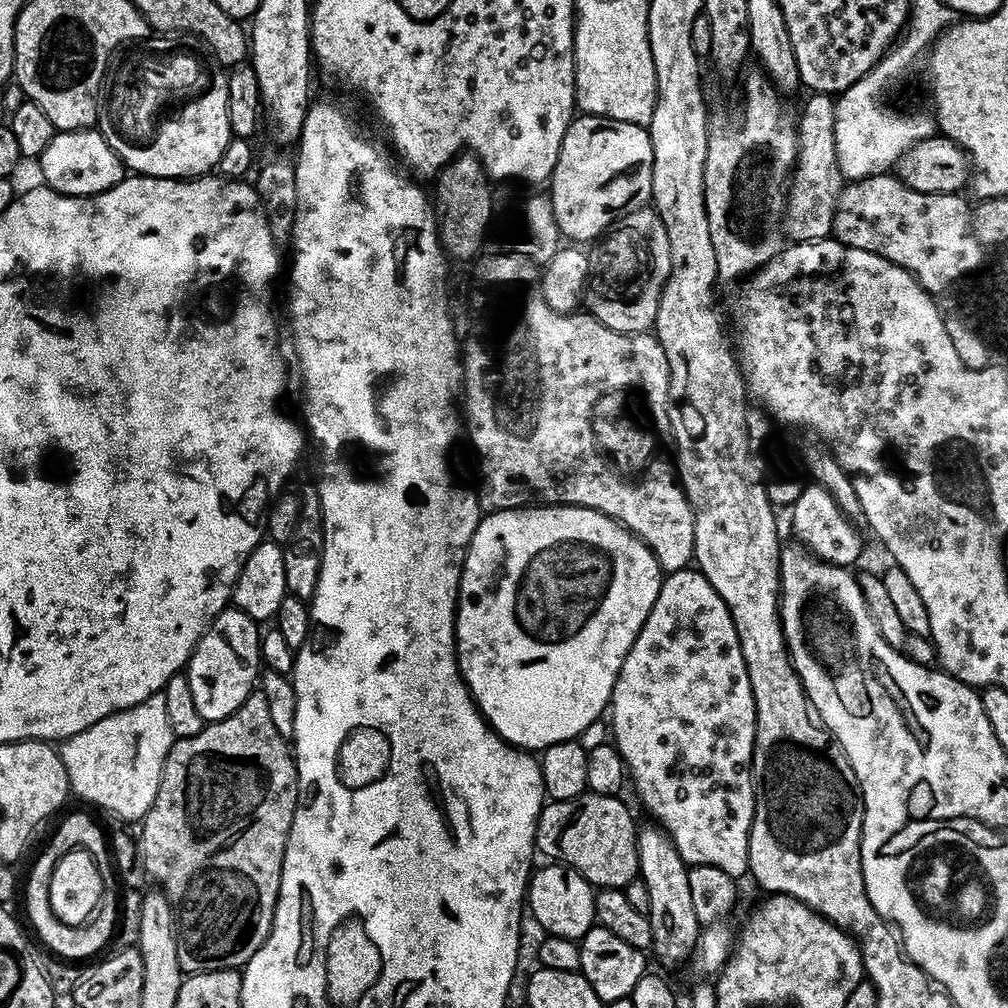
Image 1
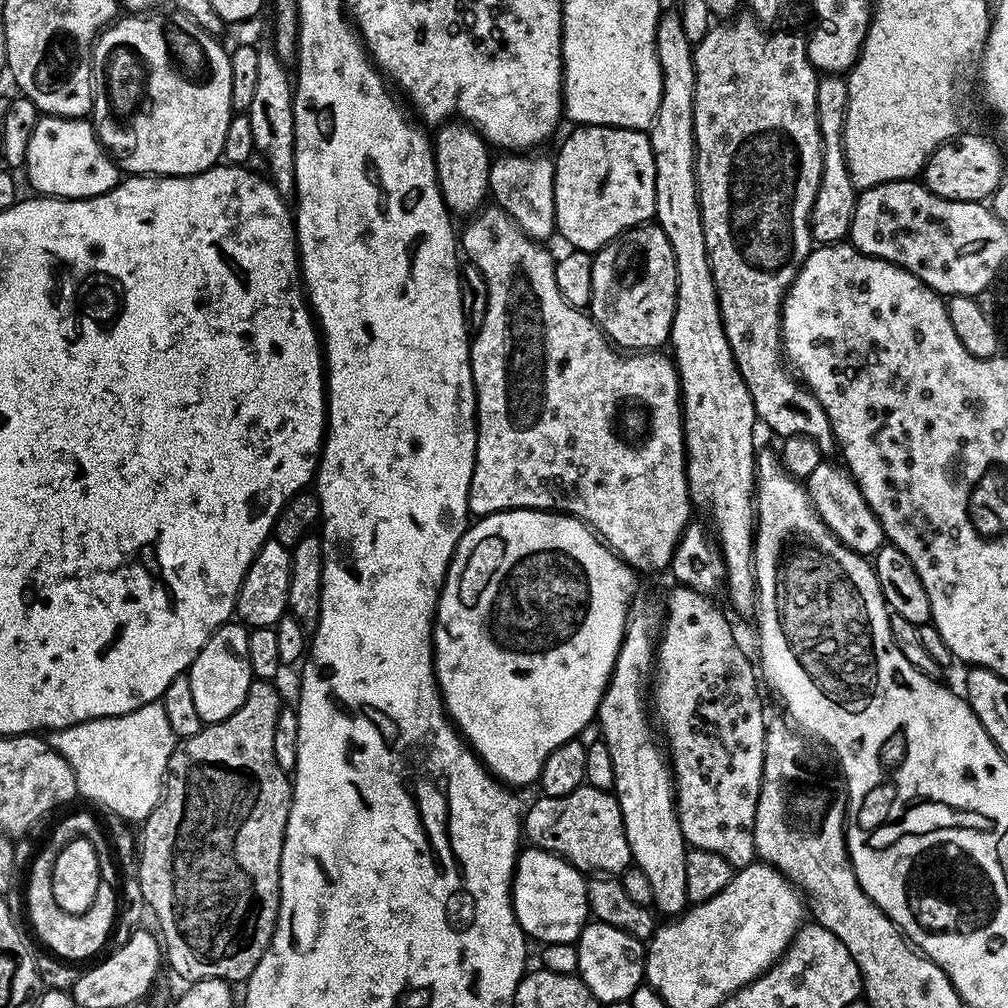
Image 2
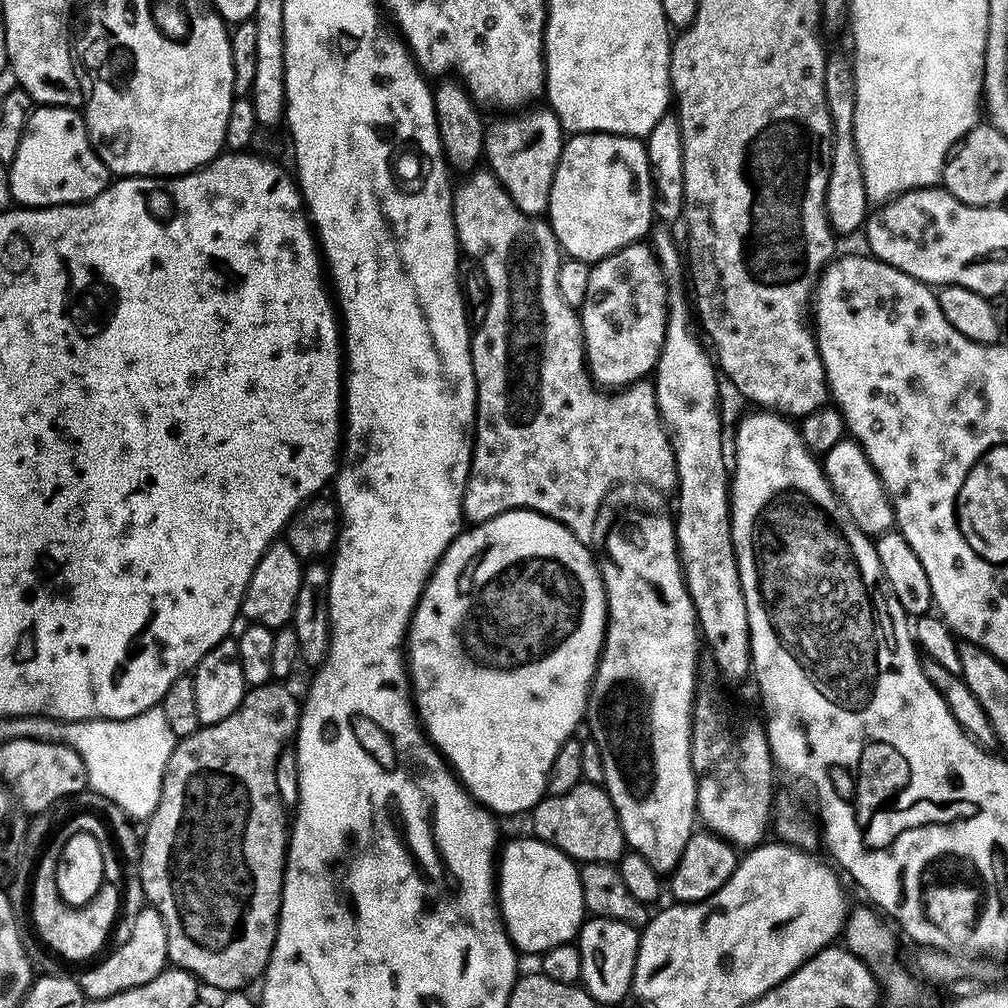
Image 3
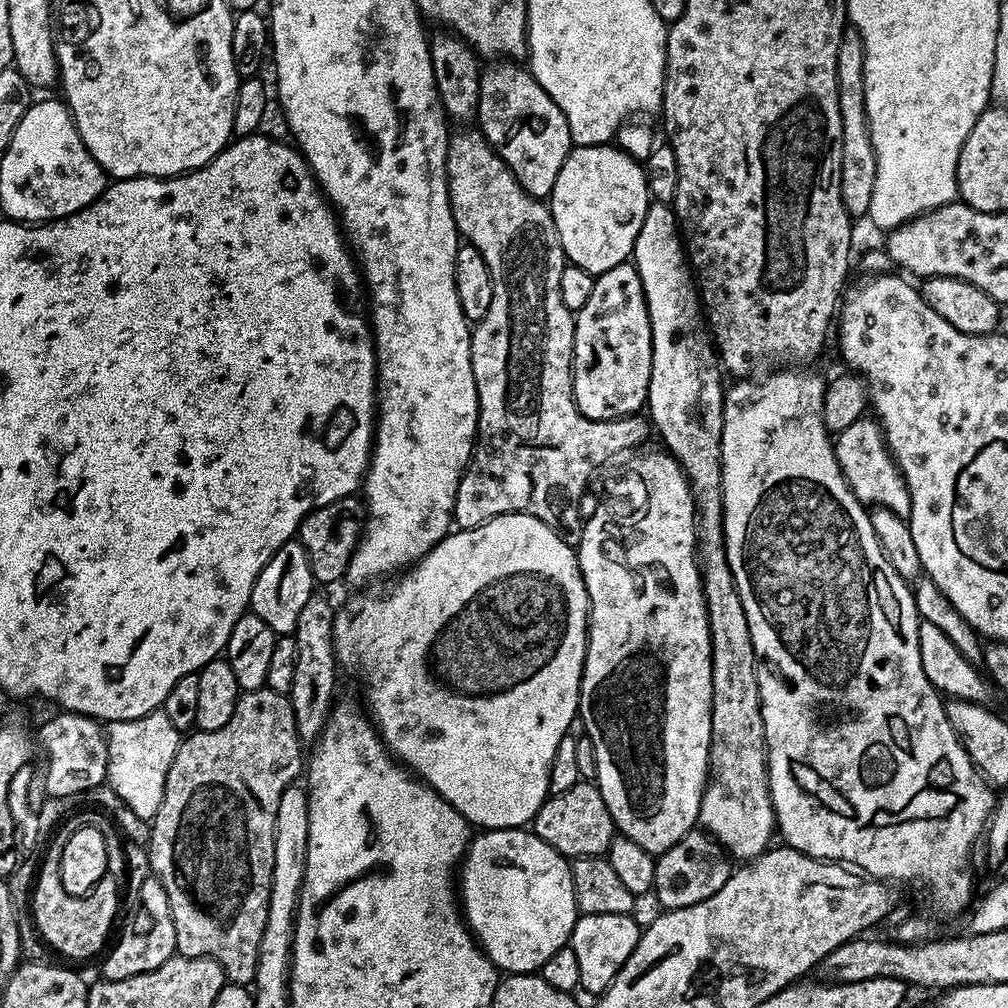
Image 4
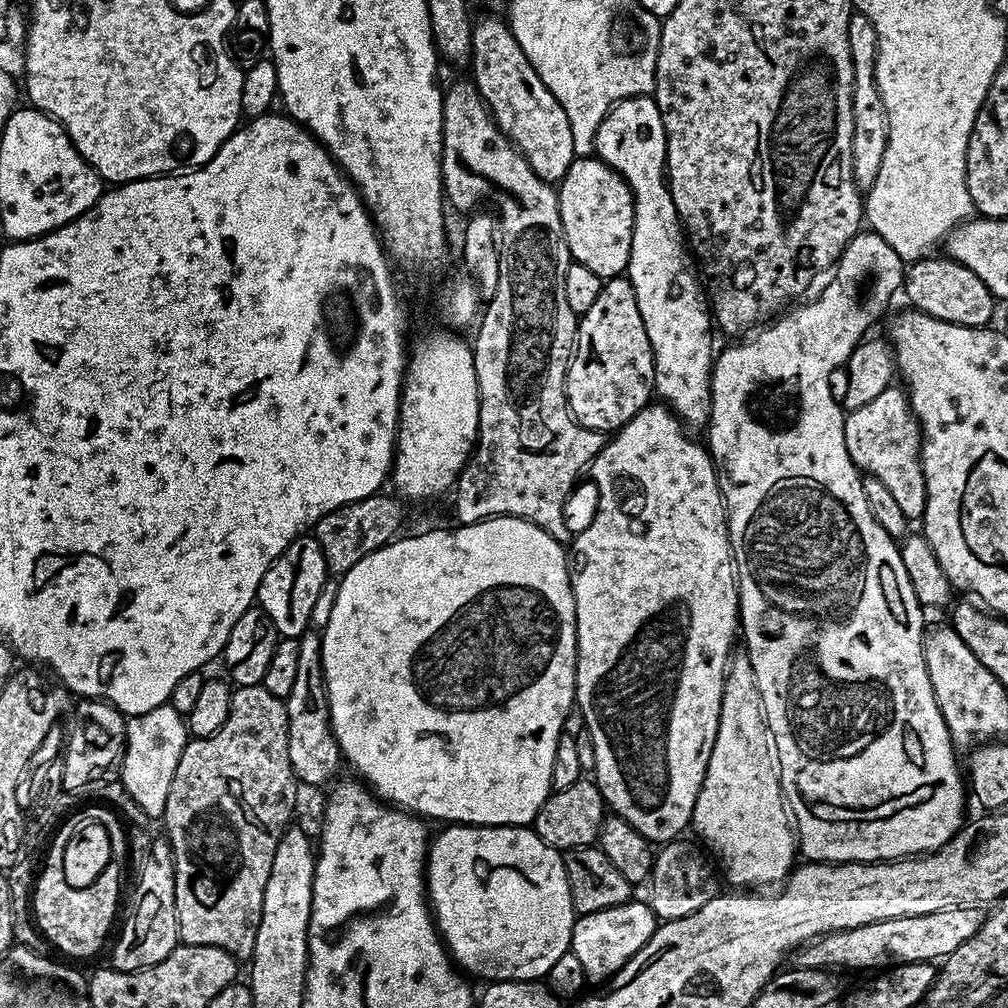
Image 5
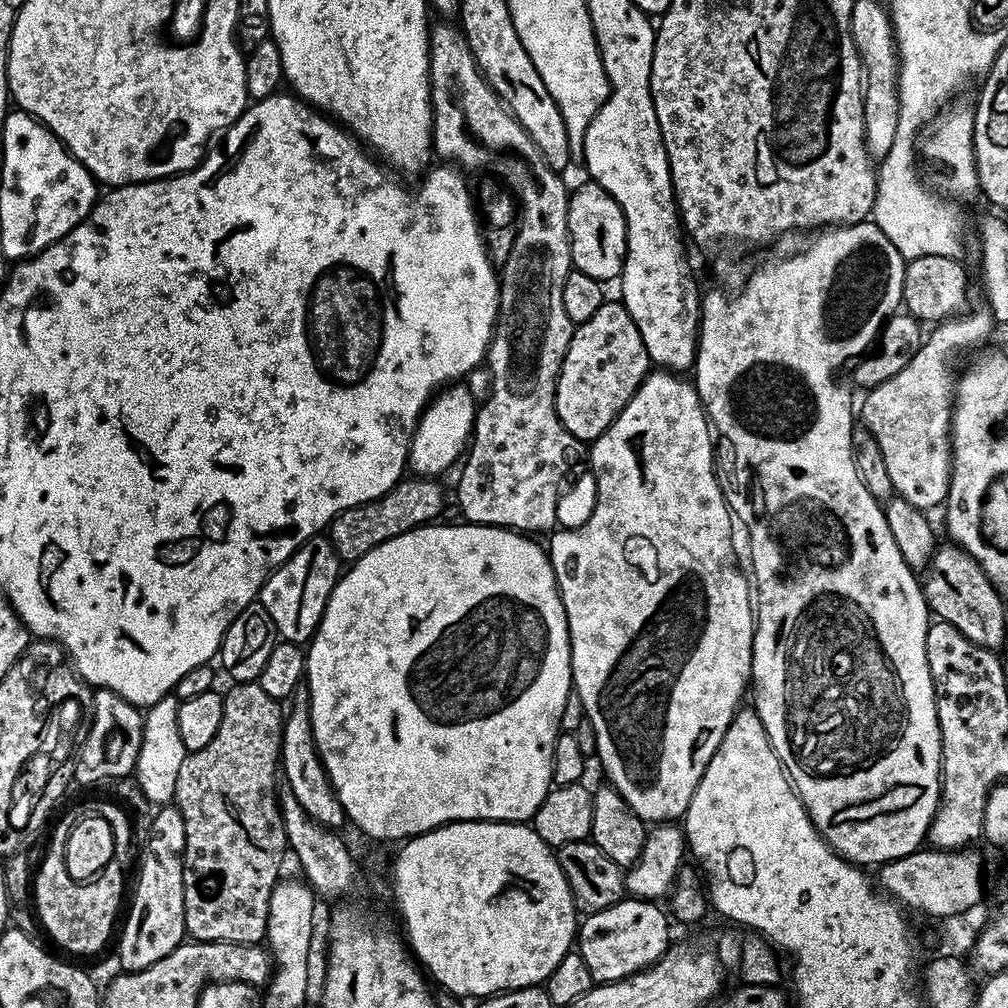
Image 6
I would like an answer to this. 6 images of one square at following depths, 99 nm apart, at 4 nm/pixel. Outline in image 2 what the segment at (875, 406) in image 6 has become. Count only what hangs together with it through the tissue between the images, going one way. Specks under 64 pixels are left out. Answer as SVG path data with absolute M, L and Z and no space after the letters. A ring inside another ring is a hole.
M821 462L814 474L810 474L806 481L808 497L816 512L826 522L826 526L841 540L850 550L854 550L859 556L865 558L875 557L876 551L886 542L884 527L880 525L880 519L870 510L862 490L856 485L852 473L845 470L839 463L828 464Z

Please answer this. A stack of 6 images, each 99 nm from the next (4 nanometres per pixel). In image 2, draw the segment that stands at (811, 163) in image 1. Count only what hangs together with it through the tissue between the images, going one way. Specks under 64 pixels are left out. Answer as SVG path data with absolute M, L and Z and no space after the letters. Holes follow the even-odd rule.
M824 74L818 79L818 126L824 143L824 176L812 207L812 239L817 245L839 244L847 237L854 218L858 190L850 178L844 153L844 127L848 109L848 81L840 74Z

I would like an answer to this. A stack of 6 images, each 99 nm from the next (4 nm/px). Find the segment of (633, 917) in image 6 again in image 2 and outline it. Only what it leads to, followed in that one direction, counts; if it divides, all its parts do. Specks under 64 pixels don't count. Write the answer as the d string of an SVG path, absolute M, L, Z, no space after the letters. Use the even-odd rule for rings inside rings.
M593 919L585 923L584 929L580 932L580 939L575 941L575 946L578 950L576 972L601 1005L606 1006L619 1000L628 1001L634 990L645 979L645 941L626 934L626 930L618 930L618 926L606 926L602 921Z

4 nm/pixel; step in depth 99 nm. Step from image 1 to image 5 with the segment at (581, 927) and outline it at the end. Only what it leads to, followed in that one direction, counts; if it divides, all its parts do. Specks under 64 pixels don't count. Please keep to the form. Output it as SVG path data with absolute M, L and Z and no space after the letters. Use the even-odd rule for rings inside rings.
M456 824L448 826L445 832L435 833L431 841L426 861L426 895L430 901L430 911L434 923L448 950L448 955L469 977L481 976L484 982L497 980L540 980L547 977L550 966L562 958L562 954L570 951L572 946L572 928L576 924L576 911L572 909L570 898L570 882L566 882L566 866L563 855L552 848L535 830L528 826L513 826L511 824L497 824L495 826L473 826L470 824Z

